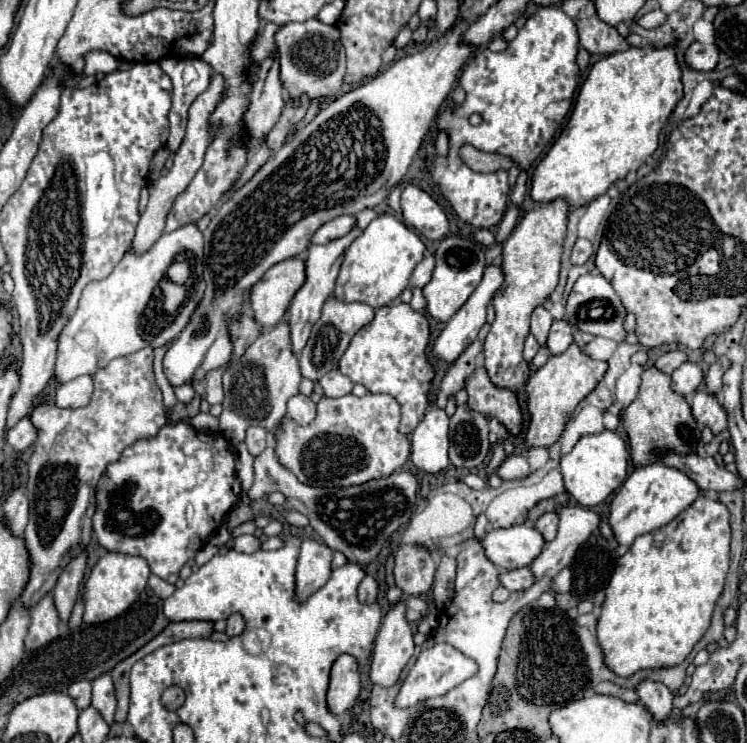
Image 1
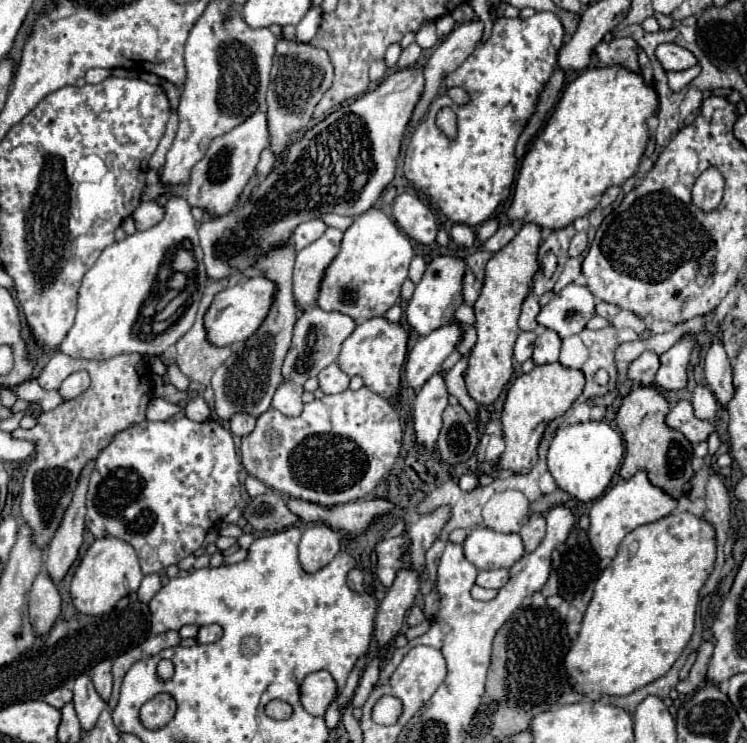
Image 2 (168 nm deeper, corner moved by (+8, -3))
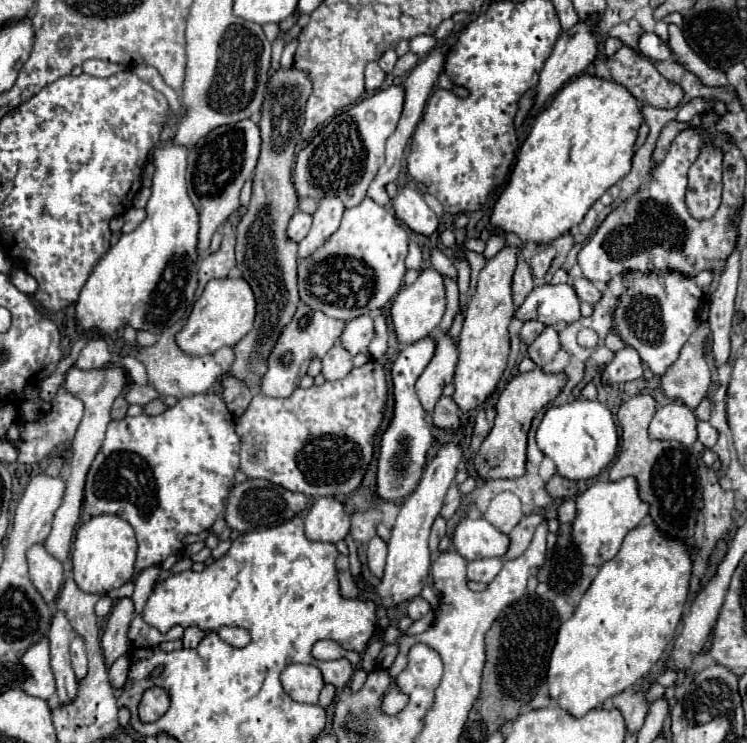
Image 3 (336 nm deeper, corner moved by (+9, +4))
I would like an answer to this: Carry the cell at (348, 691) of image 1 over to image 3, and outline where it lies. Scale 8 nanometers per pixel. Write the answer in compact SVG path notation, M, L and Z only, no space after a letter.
M291 663L281 673L281 685L285 693L299 703L317 703L323 689L323 675L315 665Z

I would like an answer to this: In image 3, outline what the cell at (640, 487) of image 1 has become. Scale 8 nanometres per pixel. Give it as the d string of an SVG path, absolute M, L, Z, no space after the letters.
M625 477L621 481L597 481L577 497L577 515L571 523L571 539L577 545L585 565L603 565L613 559L623 537L649 515L649 505L637 495L637 481Z

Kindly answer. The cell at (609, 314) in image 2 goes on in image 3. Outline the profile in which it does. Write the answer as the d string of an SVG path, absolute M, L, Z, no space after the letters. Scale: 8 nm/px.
M577 277L577 279L573 279L573 289L575 289L575 293L577 293L577 297L581 299L581 301L587 301L587 303L597 303L599 301L599 297L601 297L601 291L589 281L589 279L585 279L585 277Z

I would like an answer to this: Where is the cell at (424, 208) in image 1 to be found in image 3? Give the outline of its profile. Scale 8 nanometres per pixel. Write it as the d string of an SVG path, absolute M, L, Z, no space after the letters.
M403 187L393 199L393 209L397 219L401 219L409 229L419 235L433 235L437 231L439 219L423 201L423 195L411 187Z

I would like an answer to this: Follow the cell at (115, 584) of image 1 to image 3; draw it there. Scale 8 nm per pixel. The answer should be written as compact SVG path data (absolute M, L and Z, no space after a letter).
M95 515L77 529L75 543L73 543L73 557L71 557L73 559L73 579L87 593L107 593L109 589L119 589L135 573L135 553L137 553L135 531L125 519L121 519L119 515Z

